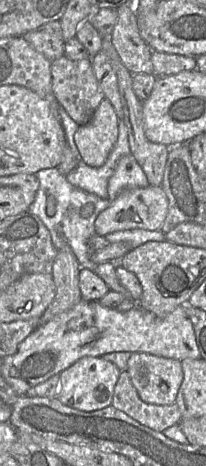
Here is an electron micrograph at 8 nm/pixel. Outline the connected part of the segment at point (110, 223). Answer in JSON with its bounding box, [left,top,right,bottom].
[95,186,168,236]

